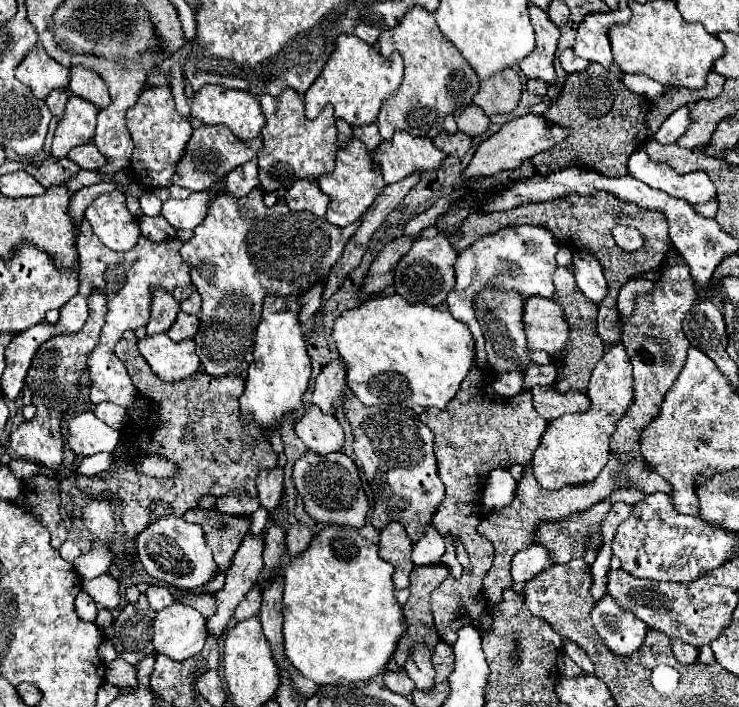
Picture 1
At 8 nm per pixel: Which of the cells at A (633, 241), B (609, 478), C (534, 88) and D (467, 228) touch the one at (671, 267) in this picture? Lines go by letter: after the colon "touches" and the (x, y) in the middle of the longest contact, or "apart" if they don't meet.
A: apart
B: touches (621, 467)
C: apart
D: touches (618, 329)

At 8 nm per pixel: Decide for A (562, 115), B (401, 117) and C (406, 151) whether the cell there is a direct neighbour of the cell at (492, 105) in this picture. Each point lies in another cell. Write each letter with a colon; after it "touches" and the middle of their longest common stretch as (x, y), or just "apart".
A: apart
B: touches (475, 93)
C: apart

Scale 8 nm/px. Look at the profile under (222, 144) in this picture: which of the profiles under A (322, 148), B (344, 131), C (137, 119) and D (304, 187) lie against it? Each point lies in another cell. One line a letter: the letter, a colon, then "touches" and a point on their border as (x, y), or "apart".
A: touches (260, 148)
B: apart
C: touches (181, 157)
D: apart

